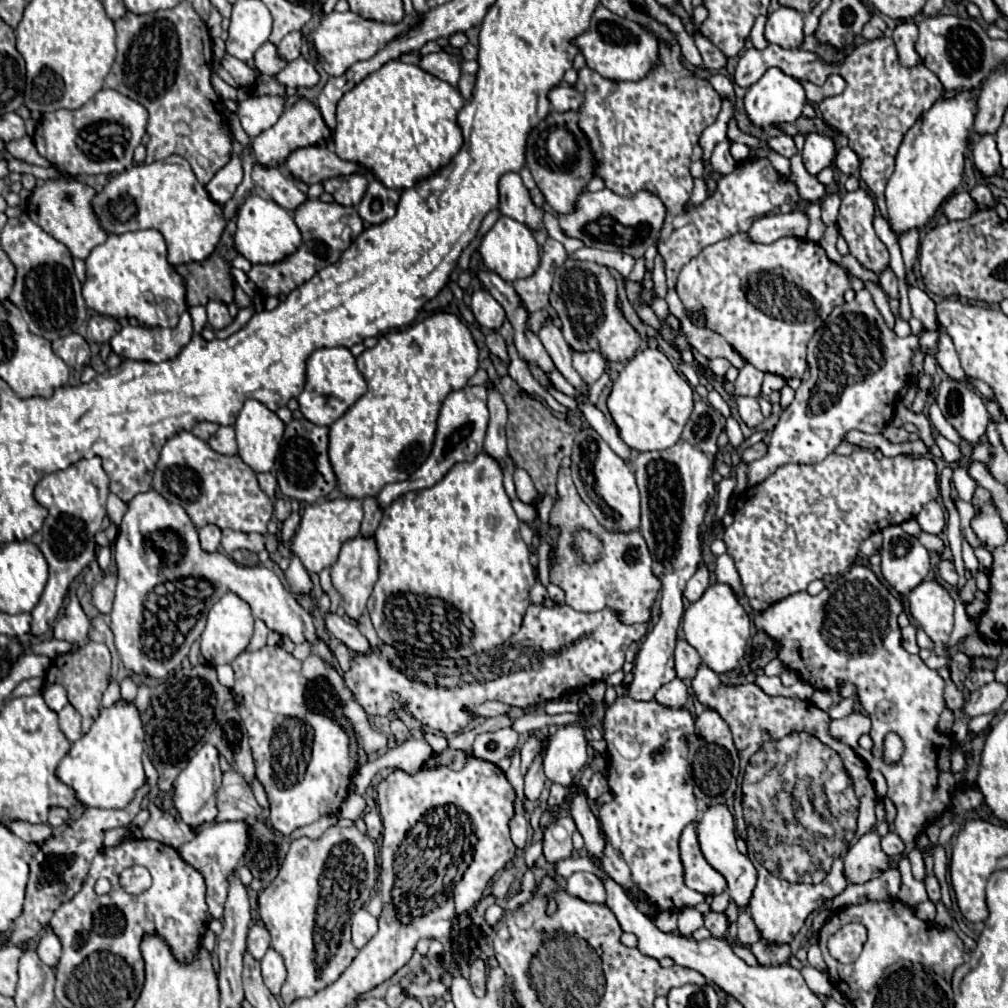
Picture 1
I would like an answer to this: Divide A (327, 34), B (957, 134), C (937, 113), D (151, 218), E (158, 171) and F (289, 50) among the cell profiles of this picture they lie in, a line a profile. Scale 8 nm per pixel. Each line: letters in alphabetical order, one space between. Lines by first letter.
A
B C
D E
F

